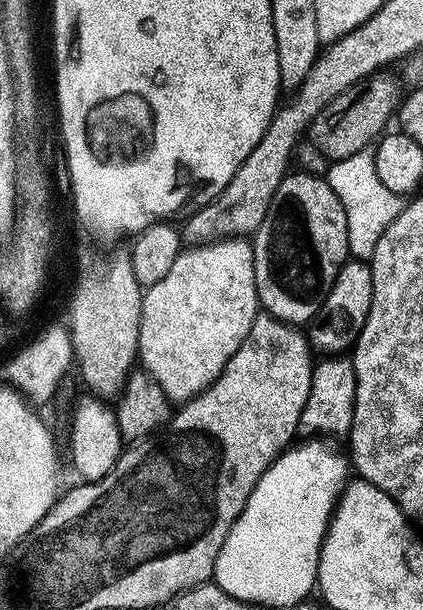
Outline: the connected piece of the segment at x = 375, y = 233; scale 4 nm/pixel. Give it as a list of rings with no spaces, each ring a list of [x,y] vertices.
[[[370,149],[349,156],[343,162],[334,163],[325,177],[333,192],[337,192],[337,200],[341,200],[345,208],[350,257],[355,260],[371,259],[377,248],[377,240],[381,240],[385,228],[389,228],[389,224],[393,224],[393,220],[397,220],[397,216],[403,211],[404,199],[389,192],[389,188],[381,184],[375,167],[375,155]]]

